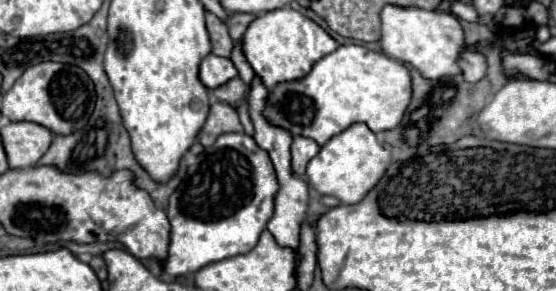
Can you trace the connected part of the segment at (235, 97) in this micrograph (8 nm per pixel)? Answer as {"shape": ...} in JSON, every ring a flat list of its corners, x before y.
{"shape":[[235,77,231,81,227,81,225,85,217,87,213,91,215,99,221,103,229,103,229,105,237,105,243,97,245,97,245,83,241,81,241,77]]}

